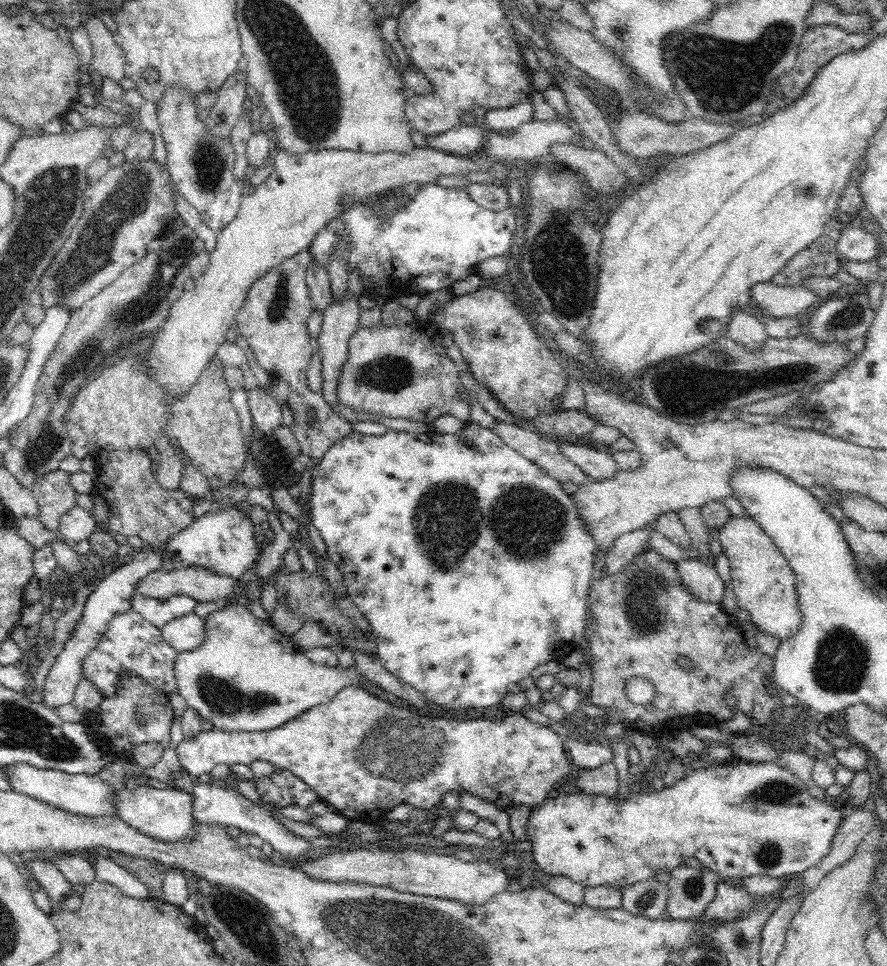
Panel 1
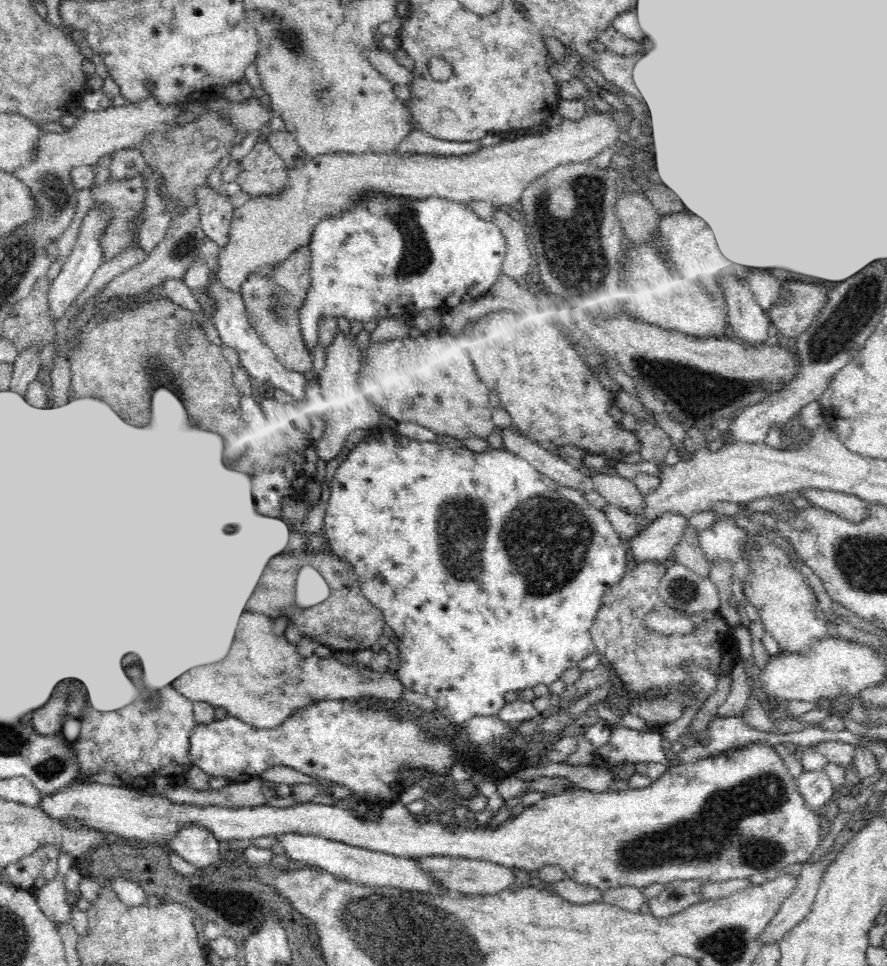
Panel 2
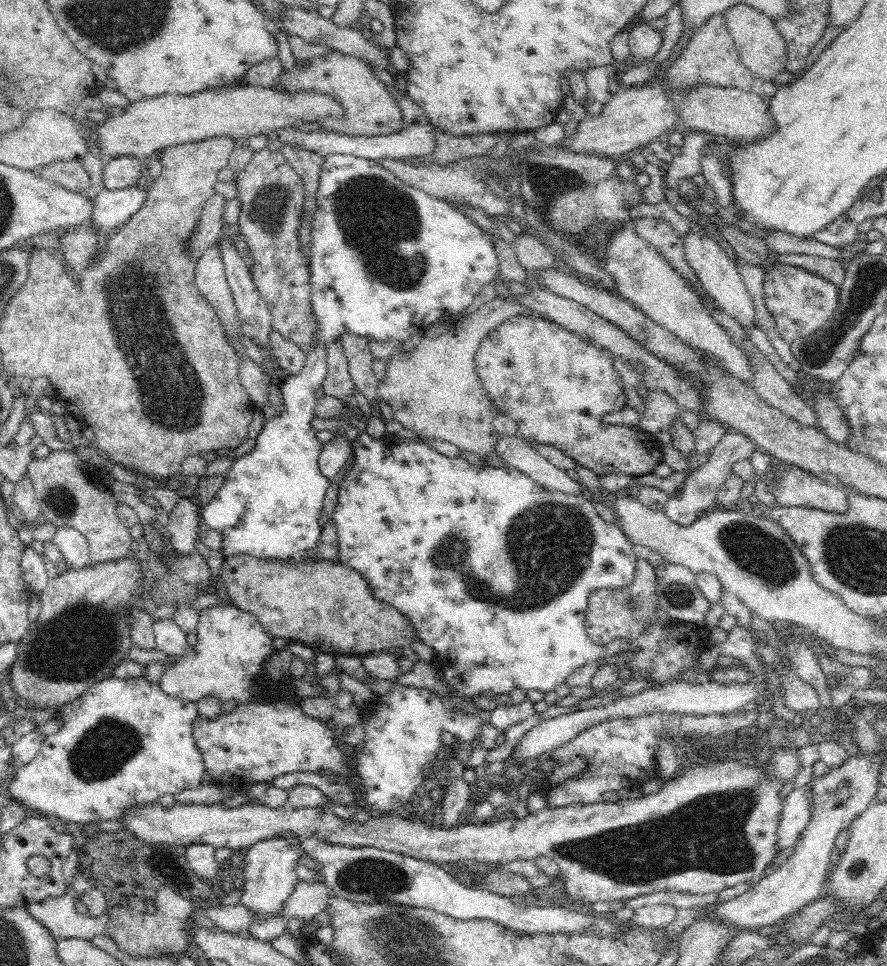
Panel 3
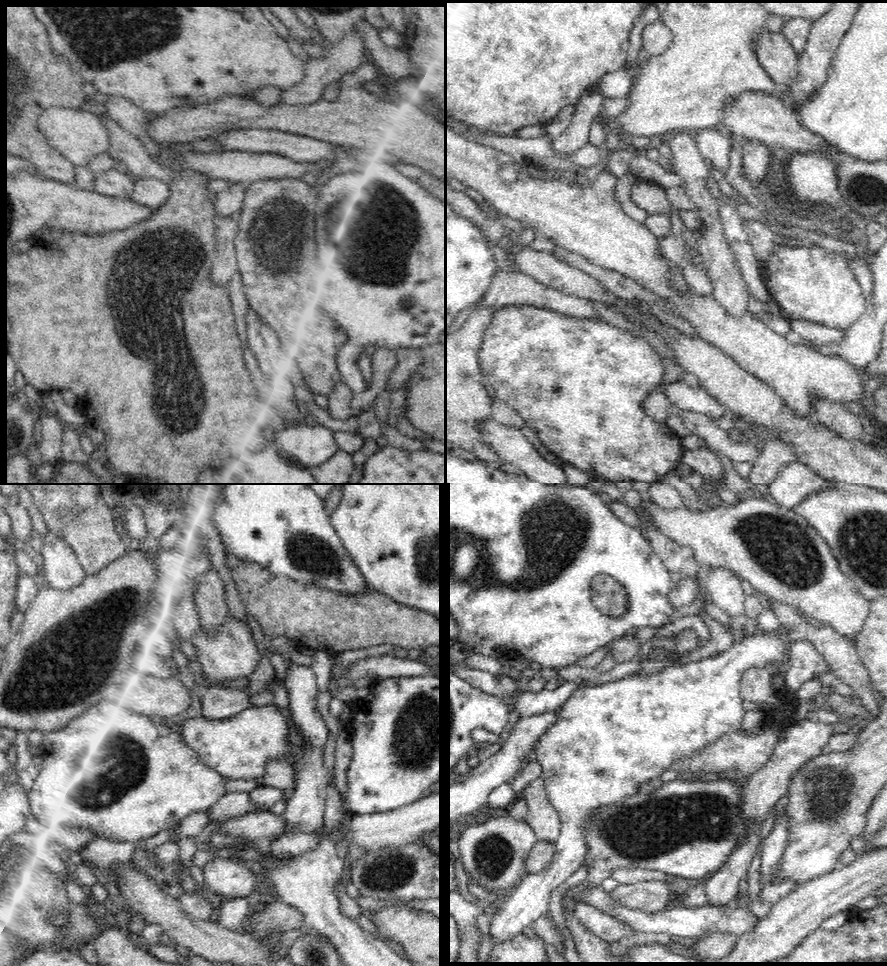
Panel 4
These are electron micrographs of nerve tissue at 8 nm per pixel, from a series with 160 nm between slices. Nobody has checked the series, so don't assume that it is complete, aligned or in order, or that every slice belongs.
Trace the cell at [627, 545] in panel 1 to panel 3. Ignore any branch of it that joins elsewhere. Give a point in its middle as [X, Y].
[699, 492]

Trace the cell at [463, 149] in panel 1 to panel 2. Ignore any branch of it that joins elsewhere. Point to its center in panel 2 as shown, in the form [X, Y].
[419, 143]

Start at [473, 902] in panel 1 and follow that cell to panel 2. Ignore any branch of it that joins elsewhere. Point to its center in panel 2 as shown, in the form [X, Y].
[463, 876]

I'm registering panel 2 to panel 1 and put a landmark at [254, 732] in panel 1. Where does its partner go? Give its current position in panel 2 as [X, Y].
[262, 727]

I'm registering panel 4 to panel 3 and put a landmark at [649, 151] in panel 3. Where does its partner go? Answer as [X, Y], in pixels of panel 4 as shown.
[652, 147]

